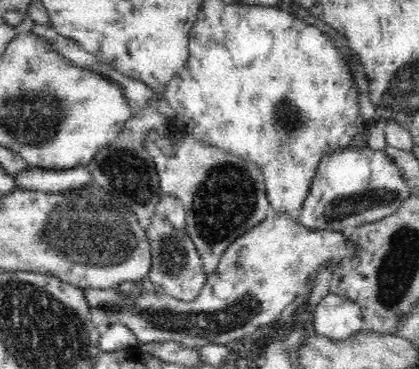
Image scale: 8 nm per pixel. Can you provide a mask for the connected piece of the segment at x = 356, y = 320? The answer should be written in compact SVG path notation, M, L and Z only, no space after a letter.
M328 293L314 310L315 333L336 342L344 342L364 329L360 307L346 296Z

